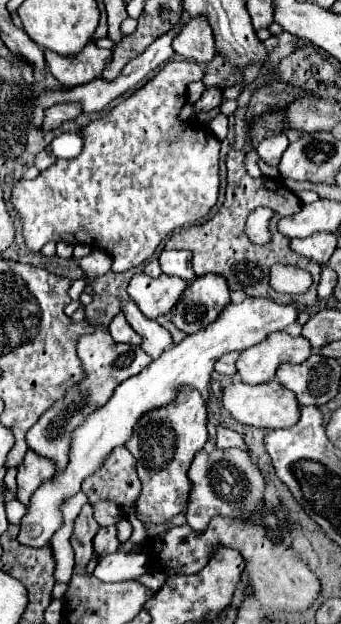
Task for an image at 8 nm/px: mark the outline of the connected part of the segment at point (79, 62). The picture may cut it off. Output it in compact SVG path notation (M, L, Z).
M87 43L87 47L73 57L61 57L53 51L45 51L45 63L51 75L65 87L83 85L101 75L103 65L111 59L109 49L99 49L95 43Z

